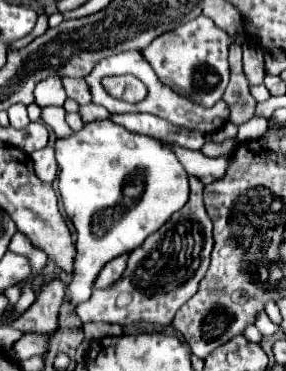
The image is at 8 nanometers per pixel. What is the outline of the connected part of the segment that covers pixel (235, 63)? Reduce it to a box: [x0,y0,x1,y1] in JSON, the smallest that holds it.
[223,41,255,125]

